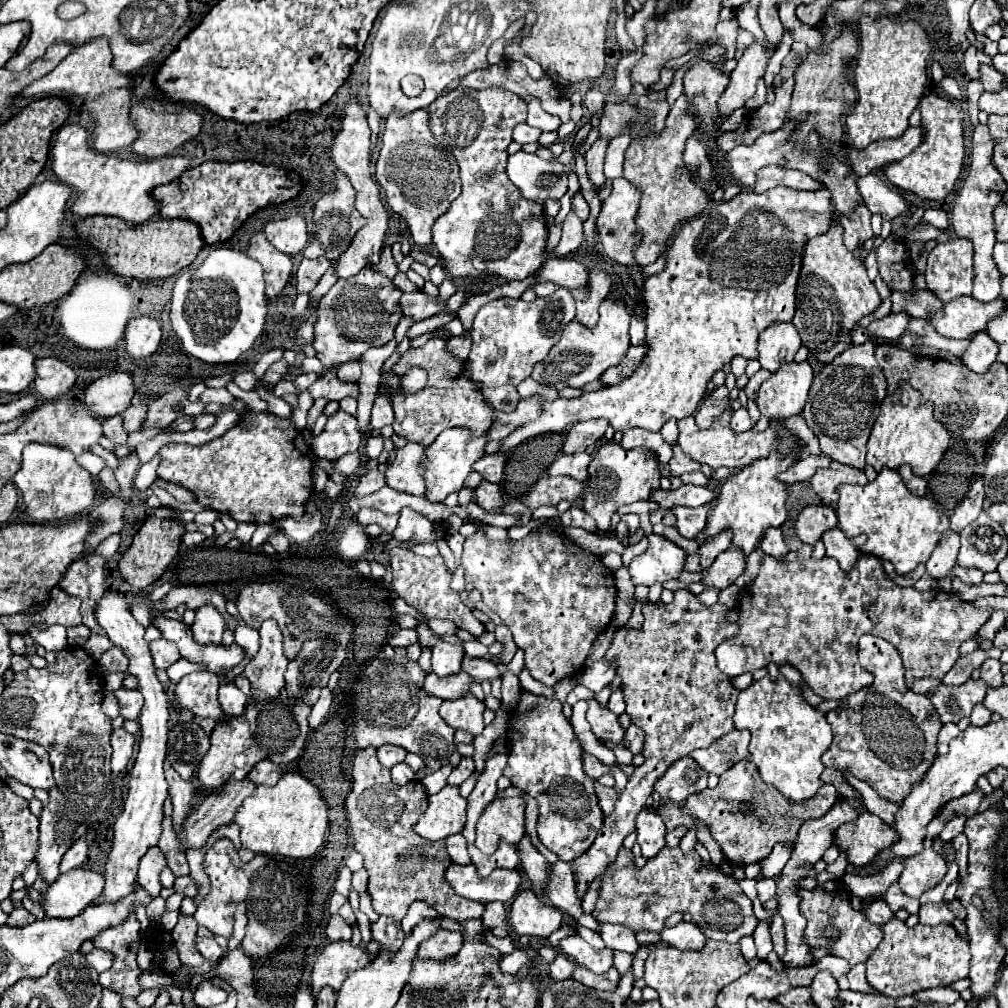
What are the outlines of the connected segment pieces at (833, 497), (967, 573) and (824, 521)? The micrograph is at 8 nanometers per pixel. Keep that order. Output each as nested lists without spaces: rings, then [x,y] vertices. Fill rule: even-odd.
[[[832,461],[826,469],[818,469],[814,473],[810,483],[812,483],[812,489],[822,497],[822,501],[836,503],[838,501],[838,493],[836,493],[838,485],[842,485],[842,483],[866,485],[868,479],[862,469],[854,469],[854,467]]]
[[[954,565],[952,567],[952,577],[958,577],[958,579],[962,579],[964,583],[970,583],[970,585],[978,585],[978,583],[982,583],[982,571],[978,571],[978,569],[968,569],[968,567],[960,567],[960,565]]]
[[[808,505],[804,507],[800,513],[798,513],[798,519],[796,519],[796,535],[802,543],[810,543],[814,545],[822,531],[828,531],[828,529],[834,529],[836,527],[836,511],[828,505]]]

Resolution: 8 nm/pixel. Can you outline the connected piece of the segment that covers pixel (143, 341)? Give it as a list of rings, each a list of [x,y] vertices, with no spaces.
[[[138,317],[132,319],[126,327],[126,351],[132,357],[148,357],[152,355],[162,339],[162,329],[156,319]]]

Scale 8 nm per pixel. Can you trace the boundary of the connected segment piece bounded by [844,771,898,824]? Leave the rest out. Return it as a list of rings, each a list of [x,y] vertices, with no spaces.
[[[847,771],[844,772],[844,776],[850,785],[856,787],[858,793],[862,795],[862,801],[864,801],[864,807],[866,807],[868,813],[874,813],[876,817],[880,817],[886,824],[894,821],[894,813],[892,813],[892,811],[898,809],[896,803],[890,803],[890,801],[882,799],[870,785],[866,785],[866,783],[860,781],[860,779],[856,779],[856,777],[850,775]]]

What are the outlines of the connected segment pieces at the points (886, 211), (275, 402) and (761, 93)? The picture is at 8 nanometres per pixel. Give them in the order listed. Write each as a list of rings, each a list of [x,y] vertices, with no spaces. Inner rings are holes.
[[[876,173],[860,177],[858,191],[864,199],[864,205],[872,213],[880,213],[882,219],[894,219],[910,211],[910,205],[904,201],[904,197],[898,191],[890,189],[886,181]]]
[[[256,389],[258,395],[268,403],[268,409],[274,413],[274,415],[280,415],[280,417],[290,417],[292,415],[292,407],[282,401],[282,399],[276,399],[274,395],[270,395],[266,389]]]
[[[761,78],[757,84],[757,90],[754,96],[752,96],[745,105],[747,111],[757,110],[763,104],[766,103],[766,85],[764,79]]]

